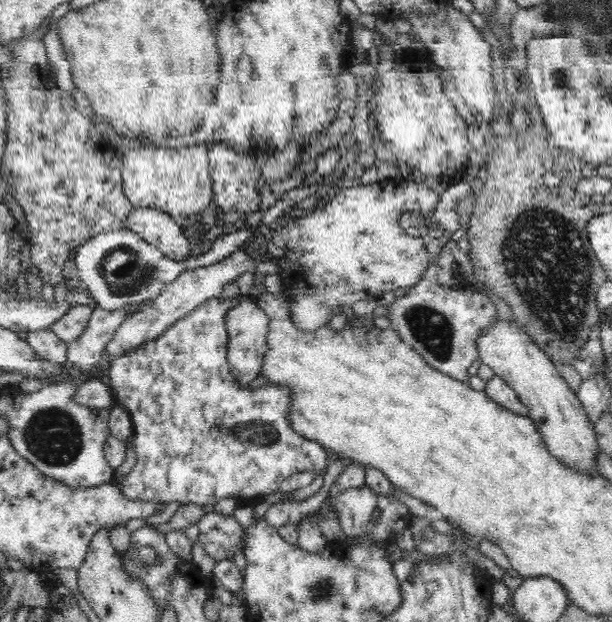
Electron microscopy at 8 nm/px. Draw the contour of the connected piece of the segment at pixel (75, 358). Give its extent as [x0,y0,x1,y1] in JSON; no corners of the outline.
[66,300,146,373]

